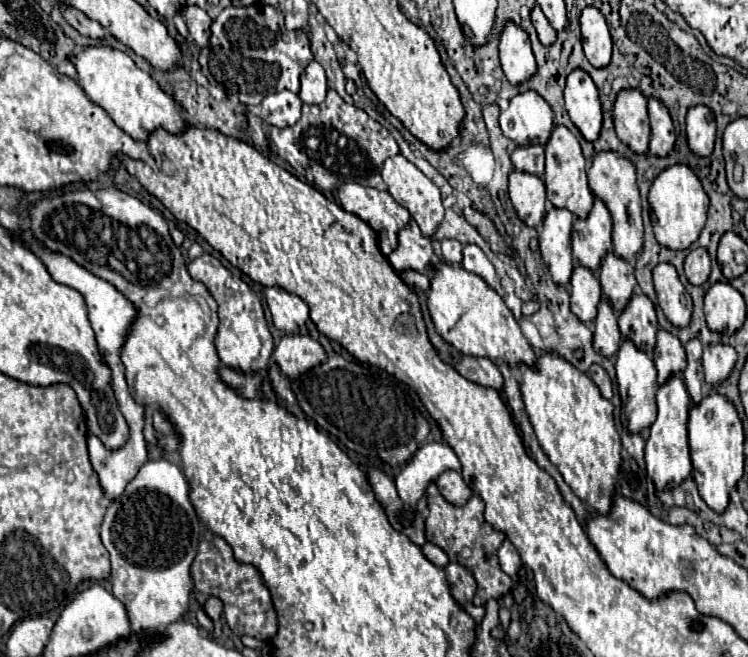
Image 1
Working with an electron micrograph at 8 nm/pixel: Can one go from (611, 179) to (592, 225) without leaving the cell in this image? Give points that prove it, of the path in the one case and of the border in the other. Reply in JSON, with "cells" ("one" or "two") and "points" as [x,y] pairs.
{"cells":"two","points":[[595,198],[600,199],[600,201],[602,201],[602,203],[606,205],[606,209],[608,209],[611,215],[611,238],[613,252]]}

